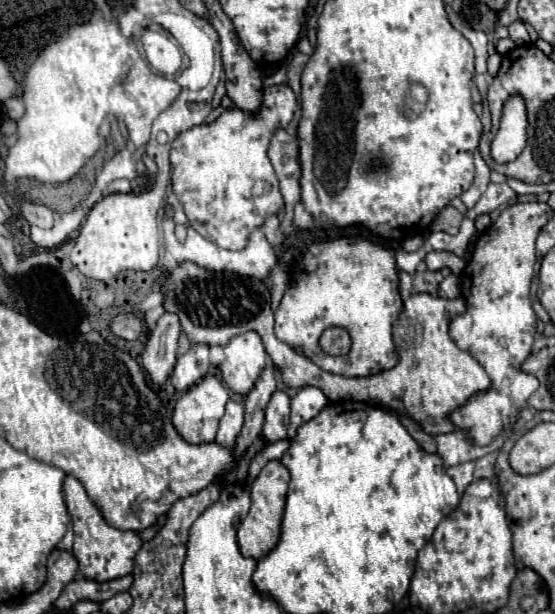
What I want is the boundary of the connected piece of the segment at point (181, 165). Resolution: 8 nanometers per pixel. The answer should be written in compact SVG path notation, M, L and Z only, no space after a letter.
M287 84L269 86L263 90L259 122L253 122L253 112L233 106L215 122L193 126L175 136L171 146L173 192L187 214L189 226L203 238L227 250L243 250L253 230L283 210L279 180L267 150L275 130L287 128L295 108L297 98Z

